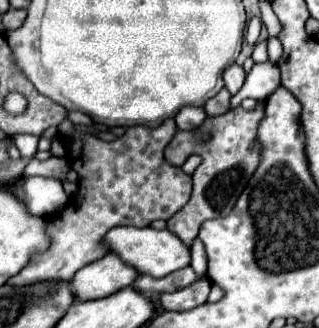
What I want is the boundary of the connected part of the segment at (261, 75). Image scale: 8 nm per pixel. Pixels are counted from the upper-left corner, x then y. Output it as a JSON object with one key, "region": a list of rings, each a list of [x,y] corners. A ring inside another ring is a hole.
{"region":[[[261,62],[253,64],[251,72],[245,78],[243,88],[231,98],[231,108],[239,106],[243,98],[255,98],[255,100],[265,100],[279,88],[279,68],[273,62]]]}

